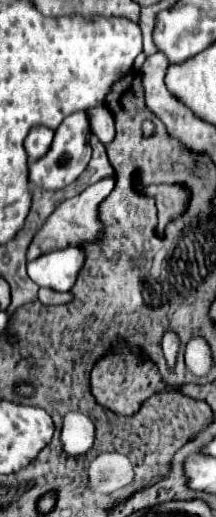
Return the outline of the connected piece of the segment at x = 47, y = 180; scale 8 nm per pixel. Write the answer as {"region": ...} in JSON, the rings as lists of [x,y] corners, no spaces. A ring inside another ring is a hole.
{"region":[[[76,112],[76,114],[70,114],[68,118],[64,118],[62,124],[56,128],[54,142],[52,142],[50,150],[46,152],[46,156],[42,156],[34,164],[30,164],[30,182],[34,182],[36,186],[40,186],[44,190],[60,190],[60,188],[72,184],[90,162],[92,148],[88,144],[88,138],[90,138],[90,124],[88,124],[86,112]]]}

